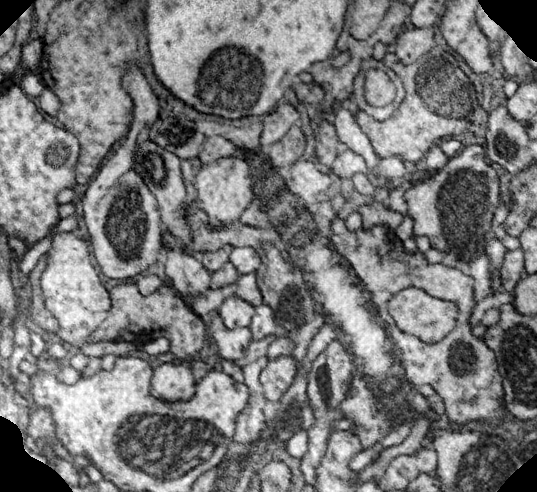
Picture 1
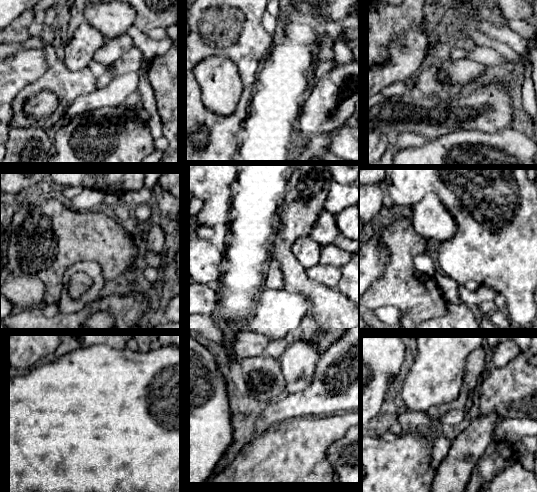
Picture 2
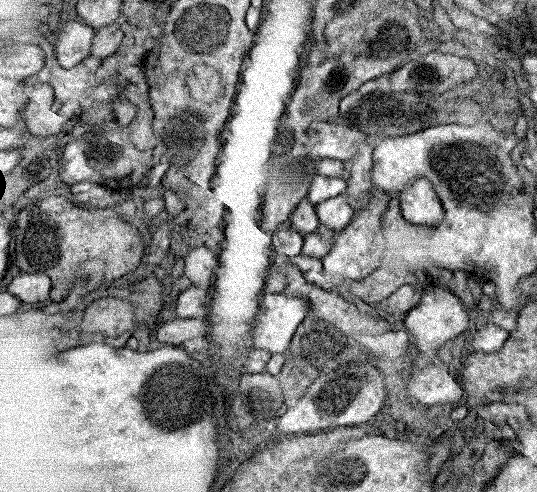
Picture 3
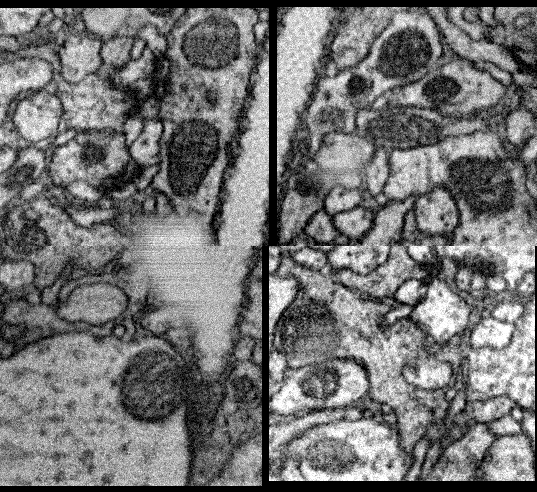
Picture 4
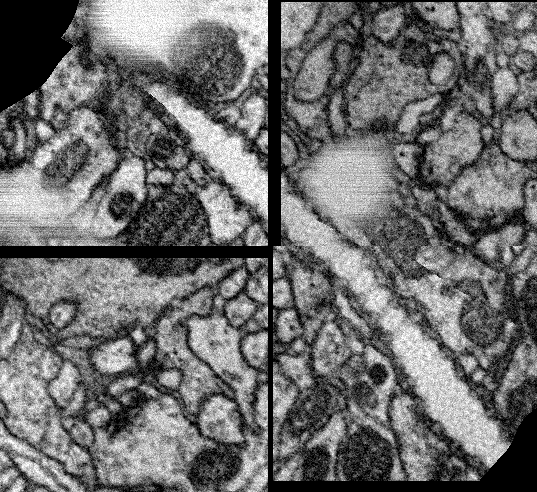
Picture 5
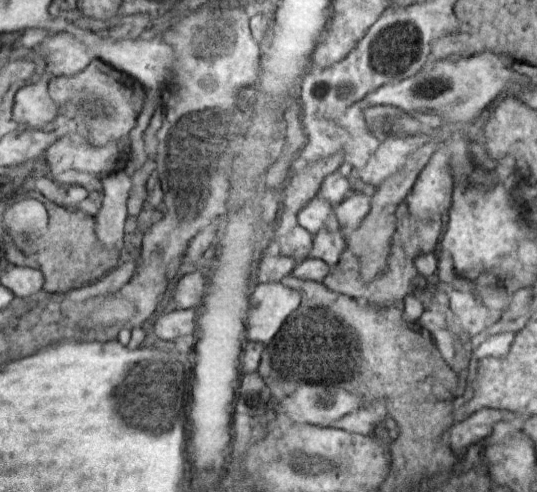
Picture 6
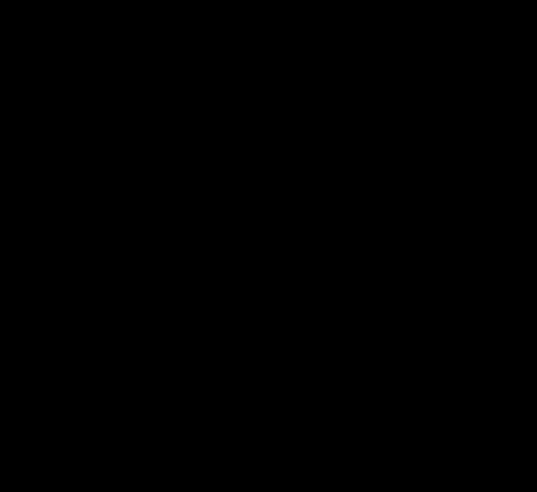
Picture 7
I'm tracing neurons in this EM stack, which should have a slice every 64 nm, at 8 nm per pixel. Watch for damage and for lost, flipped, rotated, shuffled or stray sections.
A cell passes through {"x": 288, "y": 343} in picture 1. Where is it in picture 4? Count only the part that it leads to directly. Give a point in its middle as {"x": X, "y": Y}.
{"x": 352, "y": 179}

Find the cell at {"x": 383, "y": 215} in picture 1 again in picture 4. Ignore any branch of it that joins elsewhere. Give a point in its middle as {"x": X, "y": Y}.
{"x": 164, "y": 208}

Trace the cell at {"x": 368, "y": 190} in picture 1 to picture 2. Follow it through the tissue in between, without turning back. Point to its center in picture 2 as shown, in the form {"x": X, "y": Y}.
{"x": 156, "y": 238}

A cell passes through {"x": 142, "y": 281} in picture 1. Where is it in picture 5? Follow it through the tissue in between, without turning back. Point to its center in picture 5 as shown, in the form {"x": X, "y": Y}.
{"x": 145, "y": 353}

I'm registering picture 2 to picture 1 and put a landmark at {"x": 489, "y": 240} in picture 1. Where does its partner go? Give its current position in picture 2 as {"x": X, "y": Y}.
{"x": 108, "y": 89}

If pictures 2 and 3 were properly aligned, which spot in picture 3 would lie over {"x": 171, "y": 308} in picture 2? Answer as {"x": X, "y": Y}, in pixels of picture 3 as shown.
{"x": 178, "y": 305}

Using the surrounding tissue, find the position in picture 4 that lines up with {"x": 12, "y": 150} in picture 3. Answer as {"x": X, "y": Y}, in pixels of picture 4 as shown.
{"x": 4, "y": 152}

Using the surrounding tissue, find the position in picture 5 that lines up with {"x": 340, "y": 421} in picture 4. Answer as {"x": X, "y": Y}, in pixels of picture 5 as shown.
{"x": 82, "y": 199}

